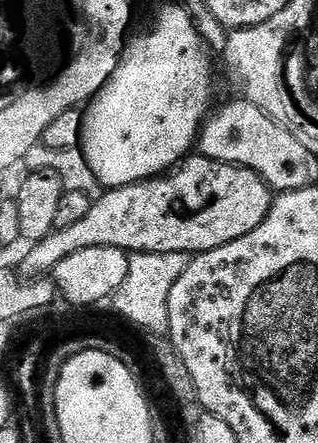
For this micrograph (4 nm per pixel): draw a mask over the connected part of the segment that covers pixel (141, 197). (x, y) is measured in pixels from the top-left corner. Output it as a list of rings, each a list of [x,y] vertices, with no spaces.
[[[191,153],[176,167],[159,175],[157,179],[142,179],[139,183],[111,187],[103,190],[102,196],[94,200],[92,209],[81,221],[68,225],[68,229],[60,229],[33,244],[26,255],[26,267],[31,276],[38,277],[43,273],[53,272],[64,257],[76,253],[80,249],[93,247],[115,247],[127,253],[201,253],[220,249],[220,245],[228,245],[228,241],[236,241],[236,237],[244,237],[244,233],[252,233],[256,225],[268,217],[275,196],[264,179],[252,169],[237,167],[234,163],[225,163],[209,159],[201,153]]]

